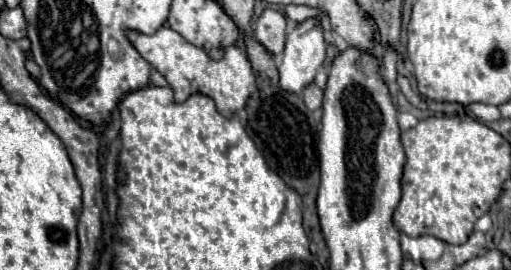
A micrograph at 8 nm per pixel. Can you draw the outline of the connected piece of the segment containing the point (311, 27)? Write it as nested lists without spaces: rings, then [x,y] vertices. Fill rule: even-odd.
[[[315,19],[299,23],[289,35],[279,65],[279,85],[289,93],[301,93],[325,61],[323,29]]]

